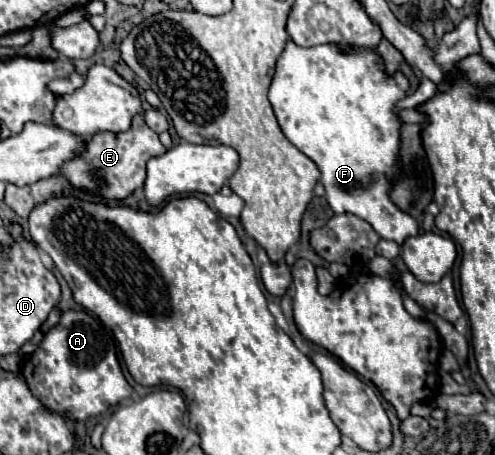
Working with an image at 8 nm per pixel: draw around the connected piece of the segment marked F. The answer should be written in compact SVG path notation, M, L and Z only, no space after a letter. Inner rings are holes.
M288 41L284 53L276 63L276 73L268 95L282 133L320 169L320 183L326 189L326 199L332 211L346 211L358 215L360 219L366 219L382 239L394 241L398 245L402 245L408 237L418 235L418 223L410 215L394 207L388 197L390 183L398 173L396 159L400 121L392 107L406 95L406 89L408 79L400 71L388 77L376 51L344 53L340 47L334 45L316 45L306 49Z

